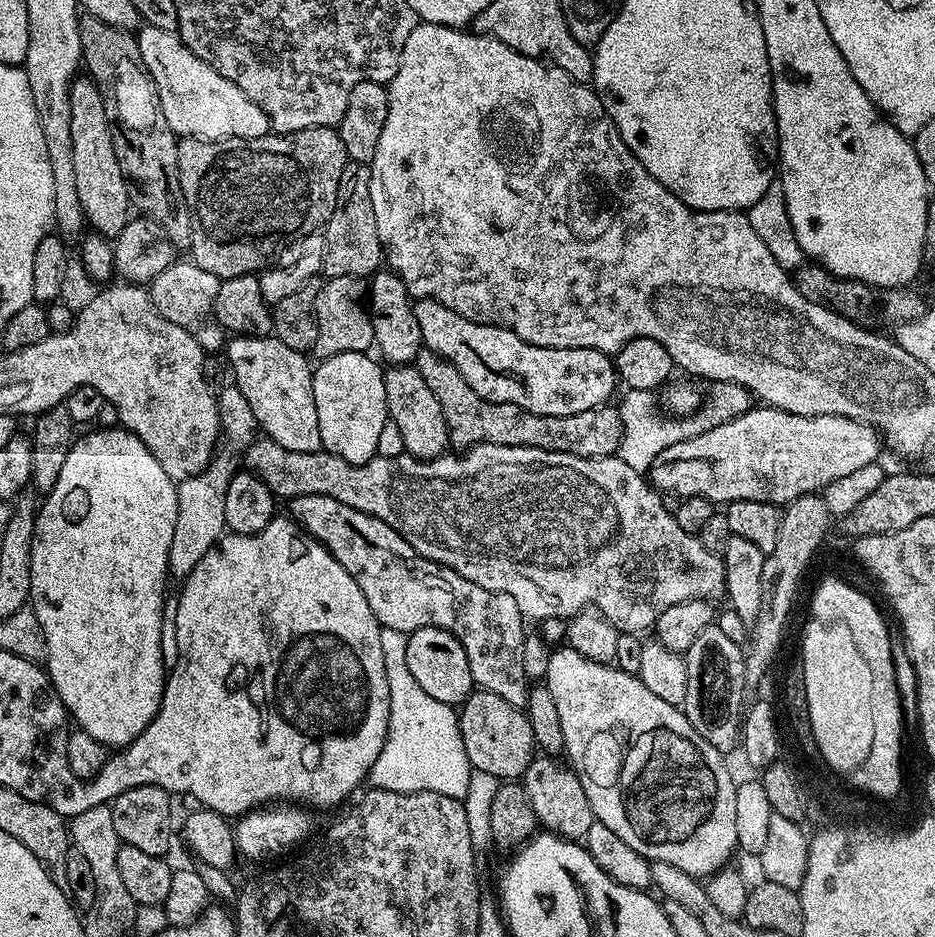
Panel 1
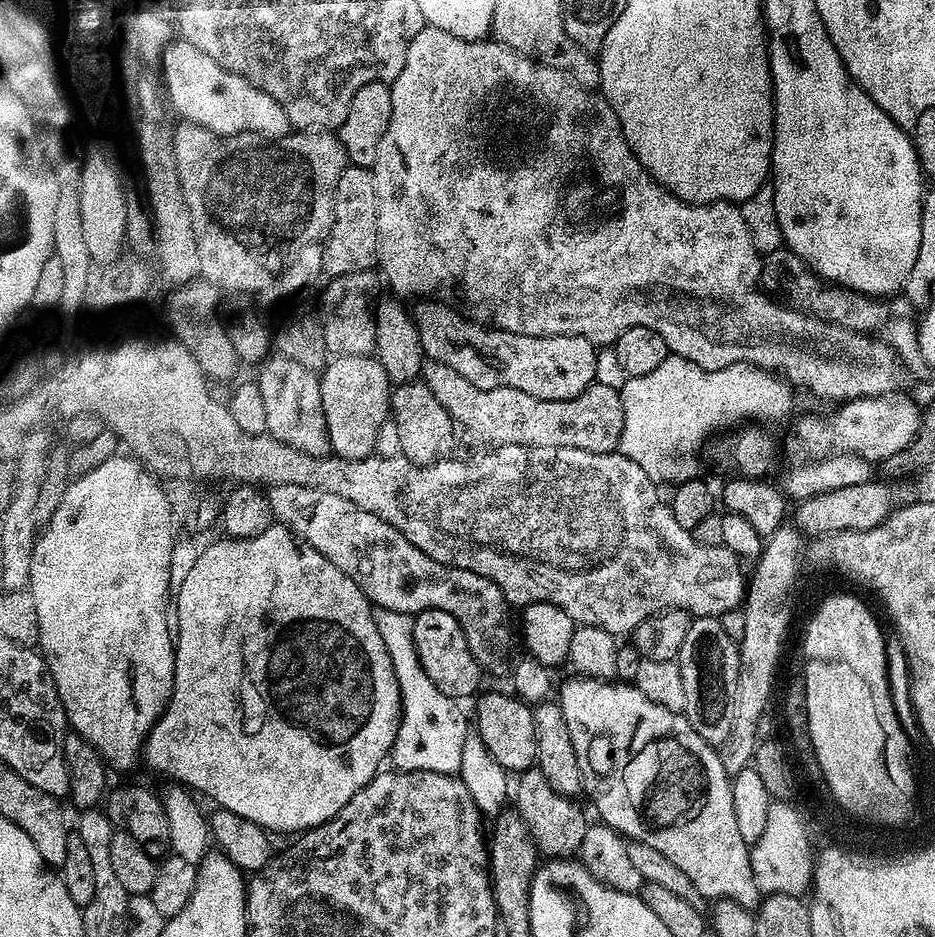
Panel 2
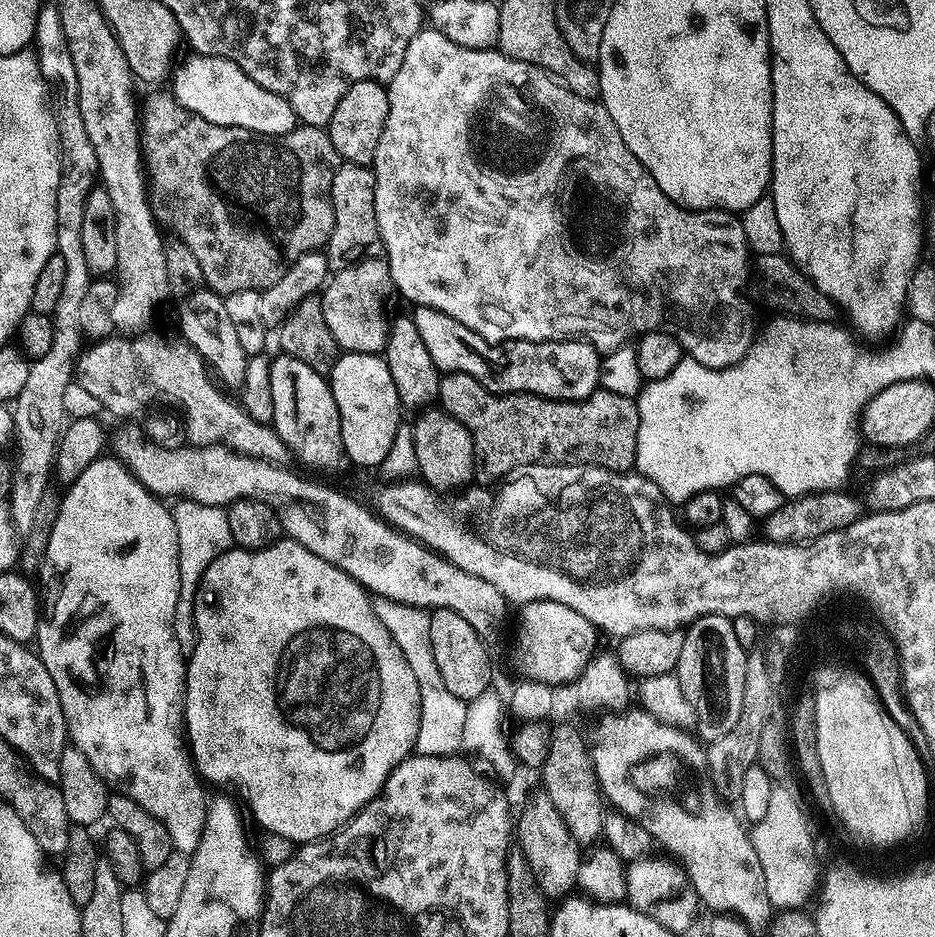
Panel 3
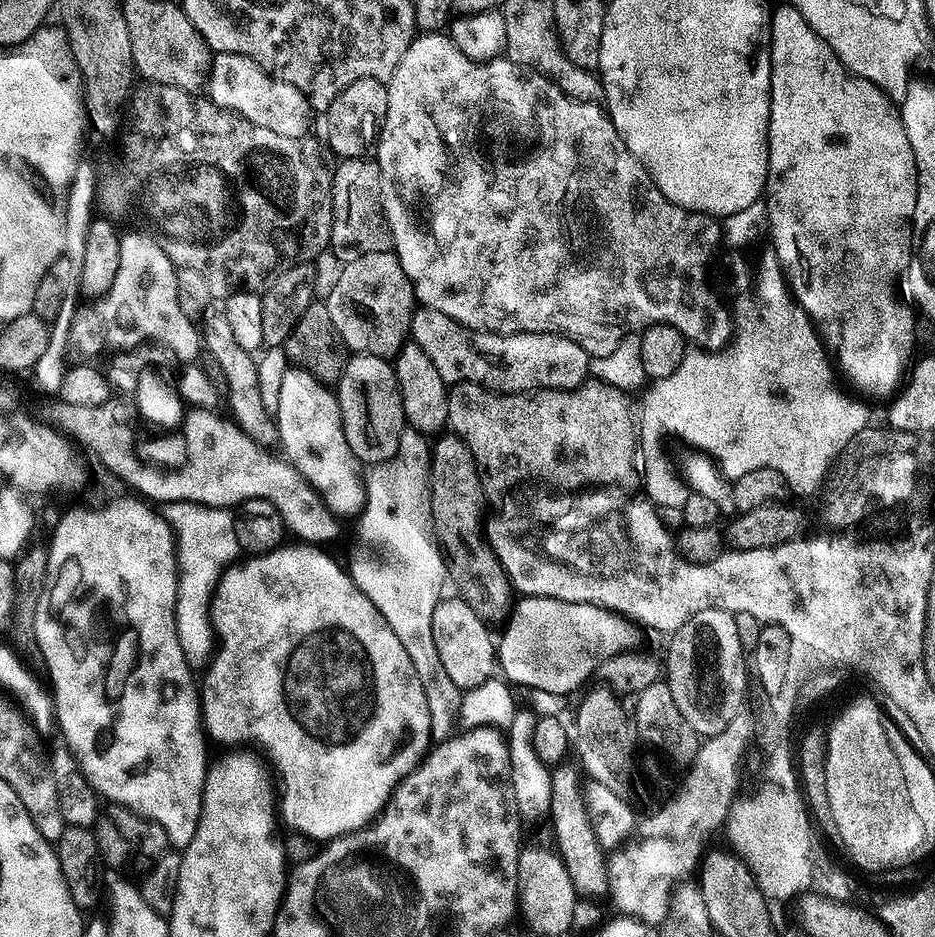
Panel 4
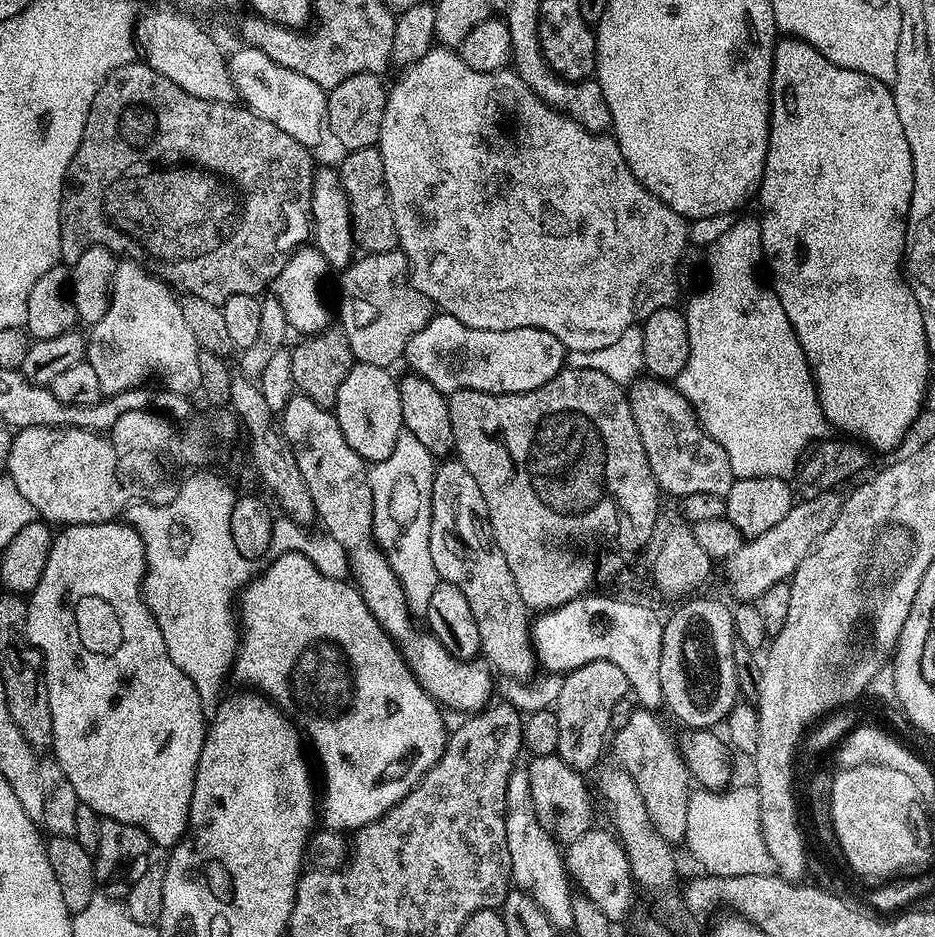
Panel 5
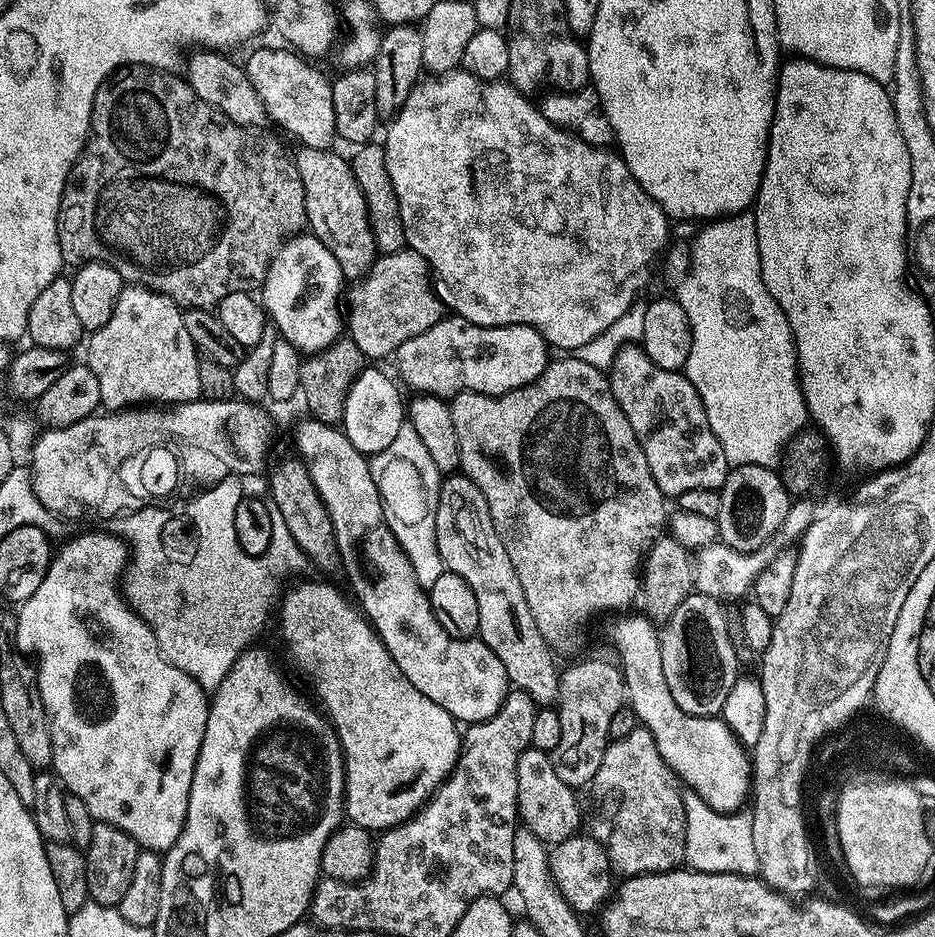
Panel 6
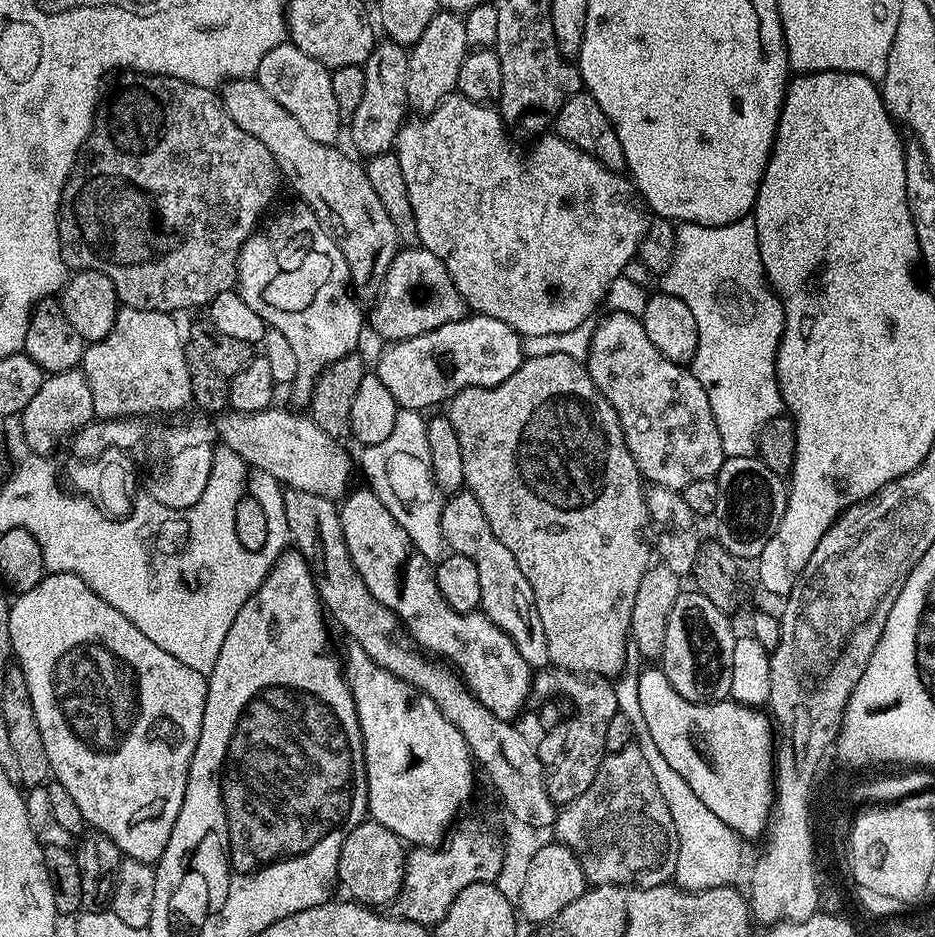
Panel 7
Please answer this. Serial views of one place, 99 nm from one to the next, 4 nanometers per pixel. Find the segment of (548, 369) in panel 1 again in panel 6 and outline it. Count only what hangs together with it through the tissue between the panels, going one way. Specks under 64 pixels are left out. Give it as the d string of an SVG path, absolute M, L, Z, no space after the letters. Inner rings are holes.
M455 314L445 315L444 319L430 326L430 330L422 330L422 334L414 334L410 342L402 342L394 353L395 375L405 389L413 388L411 391L416 394L445 398L457 396L460 392L501 396L534 382L549 359L549 345L544 343L538 330L530 326L511 324L487 328L471 324Z

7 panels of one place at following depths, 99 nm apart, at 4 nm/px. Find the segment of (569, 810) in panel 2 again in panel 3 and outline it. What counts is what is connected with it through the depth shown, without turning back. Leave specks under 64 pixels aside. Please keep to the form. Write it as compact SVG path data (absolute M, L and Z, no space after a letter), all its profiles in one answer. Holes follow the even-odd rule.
M538 794L518 812L514 820L514 840L545 897L564 898L576 888L582 852L567 830L562 816L554 808L554 803L545 794Z

